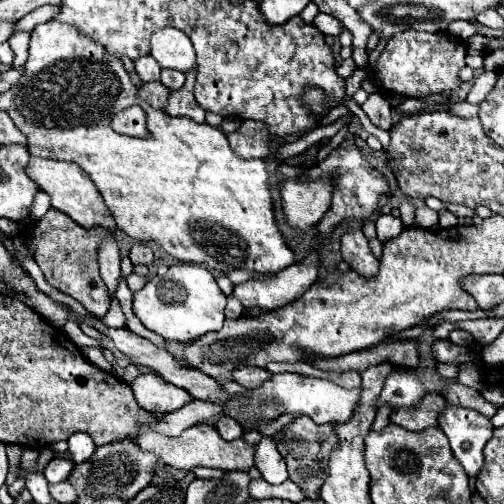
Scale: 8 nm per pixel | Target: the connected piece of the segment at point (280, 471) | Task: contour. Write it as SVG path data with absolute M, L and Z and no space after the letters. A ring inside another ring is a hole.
M264 436L264 440L256 444L256 468L262 472L262 478L266 482L282 484L284 480L288 480L286 464L270 436Z

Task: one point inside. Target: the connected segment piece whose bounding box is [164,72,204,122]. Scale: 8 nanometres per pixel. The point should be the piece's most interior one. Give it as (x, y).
(181, 103)

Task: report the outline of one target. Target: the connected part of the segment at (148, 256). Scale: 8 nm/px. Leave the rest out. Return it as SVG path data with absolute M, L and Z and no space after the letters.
M136 242L132 246L132 250L130 250L130 260L132 260L132 264L146 264L146 266L150 266L152 260L154 260L154 254L152 254L148 244Z

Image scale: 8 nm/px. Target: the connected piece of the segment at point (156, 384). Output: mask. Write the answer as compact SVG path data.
M154 372L138 376L132 382L132 390L134 390L138 404L152 414L174 412L192 400L192 396L184 388L178 388L170 382L164 382Z

